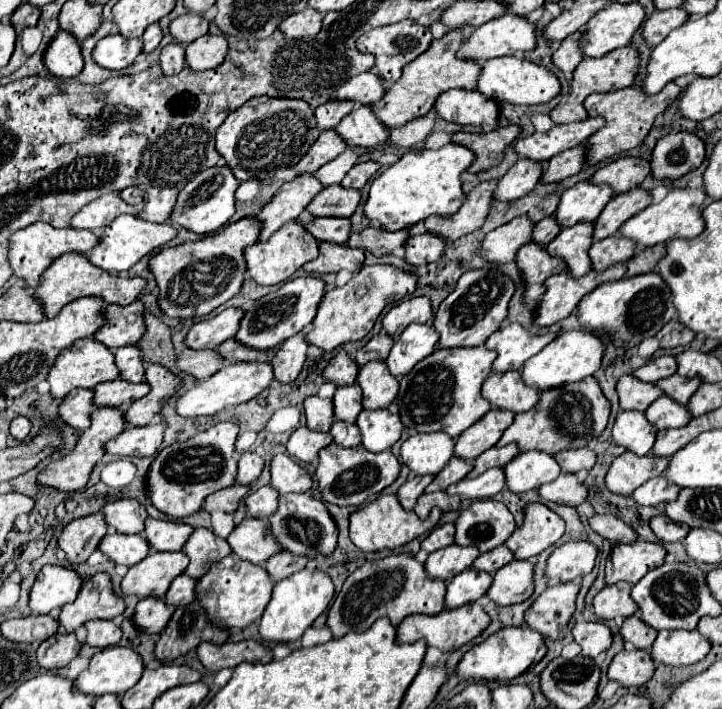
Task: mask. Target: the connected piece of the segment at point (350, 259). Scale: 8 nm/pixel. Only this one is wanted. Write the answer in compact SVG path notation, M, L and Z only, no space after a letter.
M322 242L318 258L306 262L304 270L314 272L314 274L328 274L328 272L338 272L338 270L356 272L356 270L360 270L362 262L364 262L362 248L350 248L346 244Z

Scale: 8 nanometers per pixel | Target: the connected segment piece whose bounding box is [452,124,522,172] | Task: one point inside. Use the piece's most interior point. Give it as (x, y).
(489, 147)

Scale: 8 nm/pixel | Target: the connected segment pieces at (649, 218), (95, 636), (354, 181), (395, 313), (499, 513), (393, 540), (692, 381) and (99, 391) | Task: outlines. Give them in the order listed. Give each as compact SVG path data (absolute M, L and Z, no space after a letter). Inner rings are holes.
M698 188L698 190L672 190L672 192L668 192L668 196L660 204L650 204L648 208L644 208L642 212L638 212L630 220L626 220L620 226L620 230L616 232L616 236L634 240L636 250L644 250L654 244L664 244L672 238L684 238L684 240L696 238L704 230L704 222L702 222L702 214L700 214L704 200L706 200L706 194L702 188Z
M90 620L86 624L88 638L86 644L94 648L110 648L120 642L122 630L112 622L112 620Z
M368 160L368 162L360 162L360 164L356 164L356 166L344 176L342 186L362 190L362 188L366 186L366 182L368 182L378 170L380 170L380 164L378 164L378 162L372 162L372 160Z
M416 296L416 298L408 298L398 302L396 306L392 306L386 316L382 318L382 328L386 330L386 334L390 338L398 338L404 328L412 322L416 324L426 324L432 318L432 308L430 308L430 300L426 296Z
M476 500L456 520L456 544L476 546L484 554L504 544L514 530L514 516L502 502Z
M382 494L378 500L370 502L368 506L356 510L350 516L350 540L362 550L362 552L382 552L382 550L394 550L400 548L404 544L408 544L410 540L430 532L438 520L440 520L442 512L438 508L434 508L428 516L428 520L420 520L416 518L414 512L406 512L398 502L394 494Z
M668 376L668 378L662 378L660 382L656 382L658 388L662 388L662 392L670 398L674 398L678 404L686 404L690 400L690 396L696 392L696 388L700 386L702 382L698 378L684 378L684 376Z
M116 378L112 382L102 382L100 386L94 388L94 404L96 406L118 406L126 410L128 406L132 406L132 402L148 394L148 390L150 390L148 382L132 384L122 378Z

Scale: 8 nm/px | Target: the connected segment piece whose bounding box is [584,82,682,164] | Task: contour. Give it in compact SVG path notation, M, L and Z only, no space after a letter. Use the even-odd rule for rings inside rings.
M668 82L664 86L664 90L660 90L658 94L646 94L644 88L638 88L638 86L628 86L628 88L604 92L604 94L590 94L584 104L588 114L604 116L606 124L596 134L592 134L592 138L588 138L588 142L590 142L588 144L588 164L598 164L606 158L612 158L630 148L636 148L648 134L654 118L658 114L662 114L672 102L676 102L680 98L680 94L682 94L682 88L676 82Z

